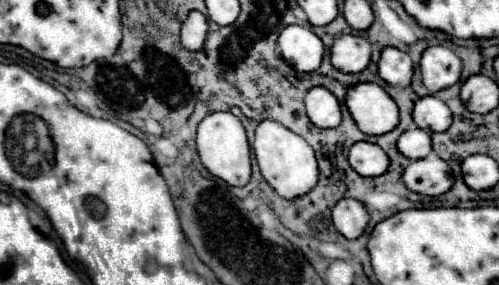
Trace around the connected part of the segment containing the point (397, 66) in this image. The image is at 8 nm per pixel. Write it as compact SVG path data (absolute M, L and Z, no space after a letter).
M387 47L381 53L379 61L379 75L385 79L389 85L399 85L399 87L409 87L413 79L413 61L407 53Z

